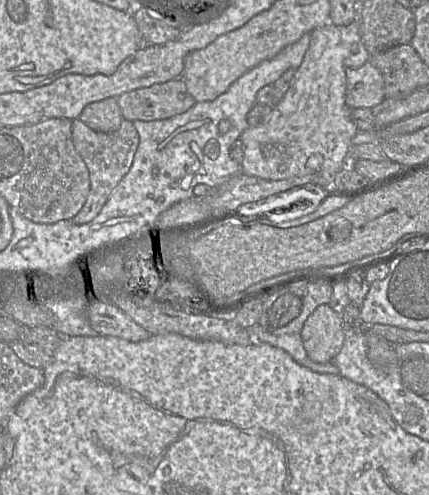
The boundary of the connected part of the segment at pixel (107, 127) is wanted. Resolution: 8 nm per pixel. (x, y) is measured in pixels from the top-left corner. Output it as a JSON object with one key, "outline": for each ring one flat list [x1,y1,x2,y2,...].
{"outline":[[109,97,86,105,79,119,96,132,111,133,119,129,124,118,117,98]]}

